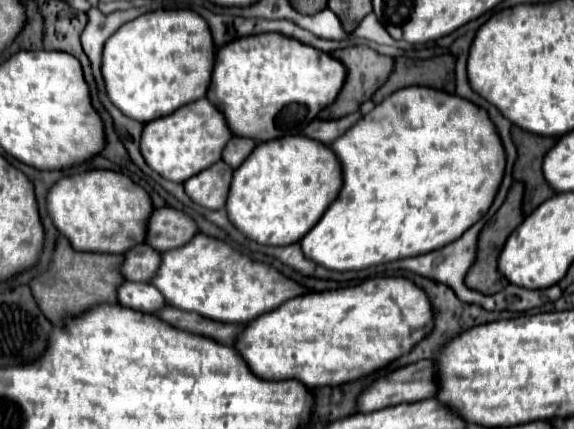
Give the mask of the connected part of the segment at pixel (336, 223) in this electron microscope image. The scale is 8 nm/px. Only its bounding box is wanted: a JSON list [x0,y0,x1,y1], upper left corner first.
[300,86,506,270]

